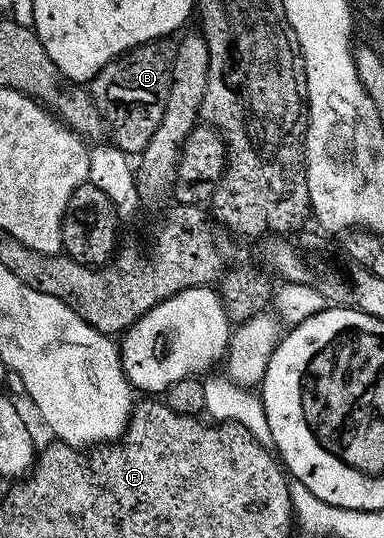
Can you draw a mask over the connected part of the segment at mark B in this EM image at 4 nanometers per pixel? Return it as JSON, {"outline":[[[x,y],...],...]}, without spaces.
{"outline":[[[172,39],[147,41],[136,49],[129,49],[116,57],[90,82],[92,102],[98,107],[107,128],[112,128],[112,141],[125,155],[139,155],[150,143],[158,123],[162,123],[162,111],[166,111],[166,99],[172,86],[172,64],[176,58],[177,42]]]}

